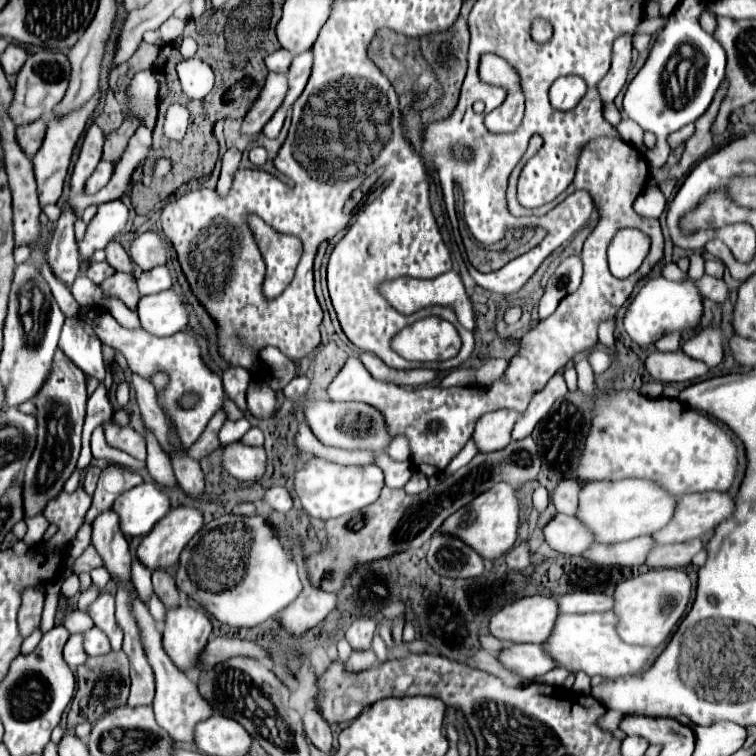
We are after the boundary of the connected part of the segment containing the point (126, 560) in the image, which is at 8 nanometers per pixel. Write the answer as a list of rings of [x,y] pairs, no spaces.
[[[106,509],[92,523],[92,545],[100,551],[104,565],[114,577],[130,579],[130,551],[124,533],[120,531],[120,517]]]

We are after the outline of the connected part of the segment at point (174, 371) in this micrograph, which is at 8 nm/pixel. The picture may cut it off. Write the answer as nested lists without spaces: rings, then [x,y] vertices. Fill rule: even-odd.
[[[84,307],[82,319],[96,331],[96,335],[100,337],[100,341],[104,345],[118,349],[126,357],[126,361],[128,361],[128,365],[132,365],[134,373],[140,373],[144,379],[150,379],[156,369],[168,373],[170,385],[162,393],[158,393],[158,403],[176,421],[184,447],[190,447],[202,435],[202,431],[206,429],[206,423],[224,405],[224,399],[226,399],[222,378],[206,367],[206,363],[202,359],[202,349],[200,349],[200,345],[196,345],[198,339],[190,331],[180,331],[172,337],[156,337],[156,335],[150,335],[148,331],[144,331],[142,327],[126,329],[108,311],[98,309],[98,307]],[[186,391],[196,393],[196,397],[198,397],[194,407],[190,407],[190,409],[180,407],[180,399]]]

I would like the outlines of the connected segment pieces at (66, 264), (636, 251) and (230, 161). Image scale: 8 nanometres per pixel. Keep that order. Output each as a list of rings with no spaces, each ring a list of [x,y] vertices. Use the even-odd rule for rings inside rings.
[[[66,207],[62,211],[62,217],[56,223],[54,239],[50,243],[48,251],[48,263],[52,271],[66,283],[72,285],[76,275],[78,275],[78,265],[80,265],[80,255],[74,239],[74,221],[78,219],[76,211]]]
[[[620,229],[616,233],[616,237],[612,239],[610,247],[608,247],[608,263],[610,263],[610,273],[618,279],[628,279],[630,275],[634,275],[640,267],[640,259],[645,258],[650,249],[650,238],[644,235],[638,229]]]
[[[230,147],[224,153],[224,157],[222,157],[222,175],[220,175],[220,181],[218,181],[218,193],[220,193],[220,197],[224,197],[230,191],[234,173],[240,167],[240,159],[242,159],[242,153],[236,147]]]

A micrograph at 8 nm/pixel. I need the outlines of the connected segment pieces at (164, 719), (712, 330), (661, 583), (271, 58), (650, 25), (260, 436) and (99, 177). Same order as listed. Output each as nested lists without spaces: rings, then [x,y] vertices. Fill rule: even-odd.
[[[142,601],[134,603],[134,617],[140,623],[140,631],[142,631],[142,641],[144,641],[144,649],[148,655],[148,661],[154,669],[154,677],[156,677],[156,697],[154,697],[154,717],[156,723],[160,723],[160,727],[164,731],[168,731],[168,735],[178,741],[178,743],[192,743],[192,729],[198,721],[204,721],[212,715],[212,707],[208,703],[204,703],[204,699],[198,695],[198,687],[192,679],[188,679],[188,675],[178,669],[172,659],[166,655],[166,651],[162,649],[162,635],[156,629],[156,621],[152,619],[152,615],[148,613],[148,607]]]
[[[704,327],[684,341],[682,351],[692,359],[704,361],[708,367],[716,367],[724,359],[724,335],[720,327]]]
[[[652,569],[648,573],[636,575],[628,581],[618,583],[614,591],[618,633],[626,643],[658,647],[672,635],[674,627],[682,619],[686,605],[692,595],[692,583],[688,575],[680,569]]]
[[[278,49],[276,53],[268,55],[266,57],[266,67],[268,71],[274,71],[274,73],[286,73],[290,63],[292,63],[292,53],[290,51],[284,51],[284,49]]]
[[[654,17],[654,19],[644,19],[644,23],[638,27],[638,33],[656,33],[666,25],[666,21],[662,17]]]
[[[252,427],[252,429],[242,437],[242,443],[246,443],[246,445],[262,445],[262,443],[264,443],[264,433],[262,433],[262,429]]]
[[[100,161],[98,167],[96,167],[96,171],[92,173],[92,177],[86,181],[84,193],[86,193],[86,195],[94,195],[94,193],[98,193],[98,191],[110,181],[112,173],[114,173],[114,165],[112,165],[110,161]]]

